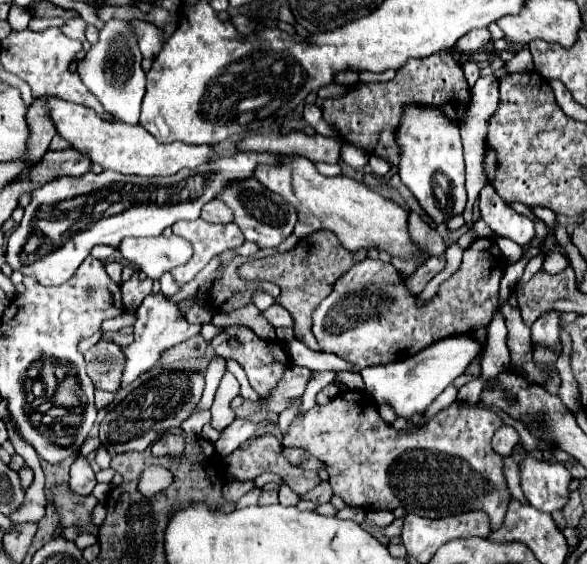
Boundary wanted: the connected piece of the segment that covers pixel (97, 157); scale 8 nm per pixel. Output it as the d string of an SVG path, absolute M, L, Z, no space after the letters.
M47 97L49 115L59 131L71 147L89 155L89 159L103 169L113 169L127 175L139 177L157 177L157 175L173 175L183 167L199 167L215 157L215 145L187 145L187 143L169 143L159 145L157 139L145 131L141 125L127 125L121 121L101 119L91 107L83 107L77 103L69 103L57 97Z

